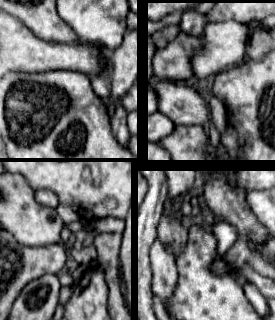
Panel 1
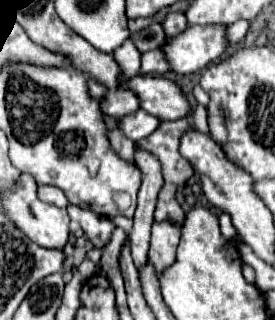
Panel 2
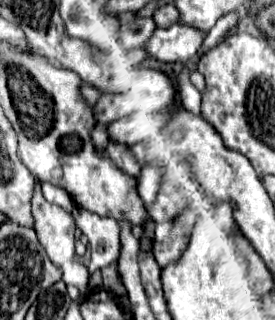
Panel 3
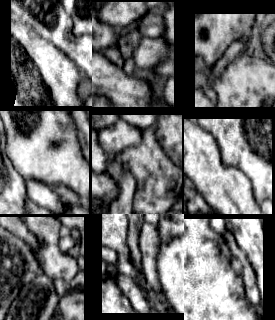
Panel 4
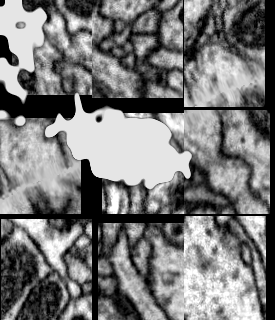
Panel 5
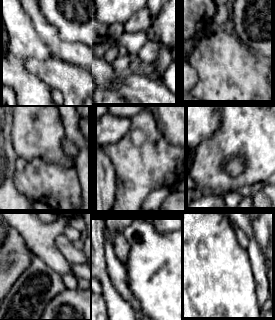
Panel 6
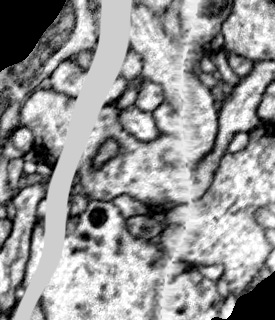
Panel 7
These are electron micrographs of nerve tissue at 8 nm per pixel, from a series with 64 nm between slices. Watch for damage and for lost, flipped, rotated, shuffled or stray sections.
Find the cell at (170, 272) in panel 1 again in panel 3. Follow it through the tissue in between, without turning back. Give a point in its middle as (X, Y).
(171, 239)

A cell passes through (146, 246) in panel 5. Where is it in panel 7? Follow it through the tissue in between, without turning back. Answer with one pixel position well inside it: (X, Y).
(79, 204)

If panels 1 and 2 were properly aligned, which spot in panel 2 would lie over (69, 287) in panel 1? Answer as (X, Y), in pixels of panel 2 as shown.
(76, 285)

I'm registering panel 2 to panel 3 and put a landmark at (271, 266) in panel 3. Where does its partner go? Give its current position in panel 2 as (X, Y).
(274, 270)

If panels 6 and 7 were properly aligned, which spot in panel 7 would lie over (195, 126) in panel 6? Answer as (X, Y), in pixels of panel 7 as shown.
(206, 179)

